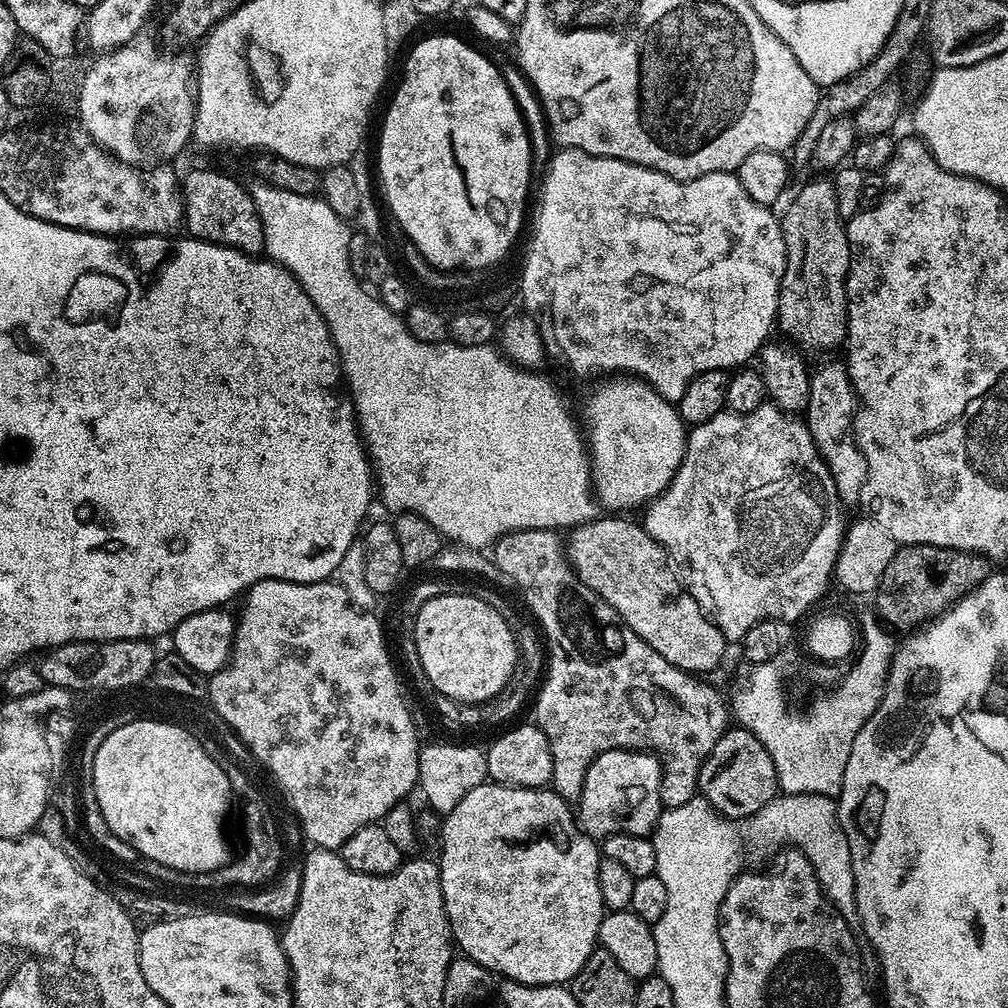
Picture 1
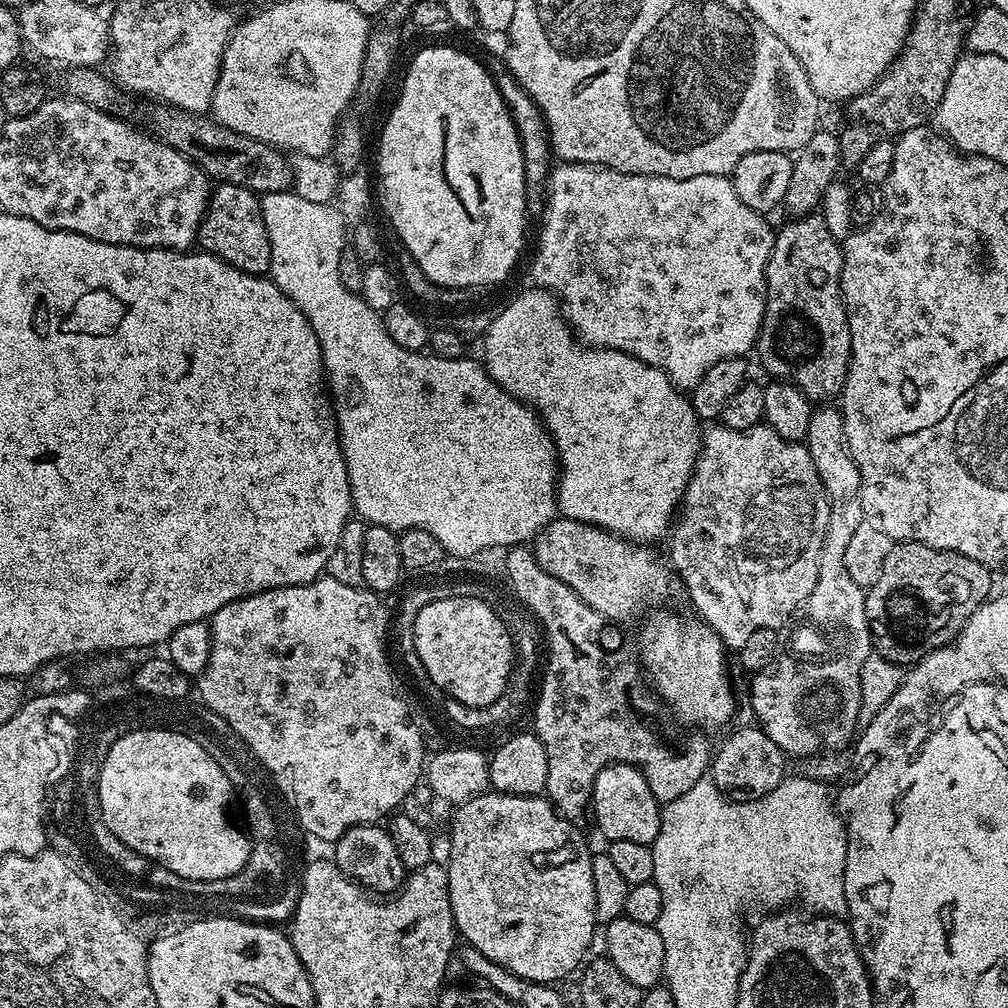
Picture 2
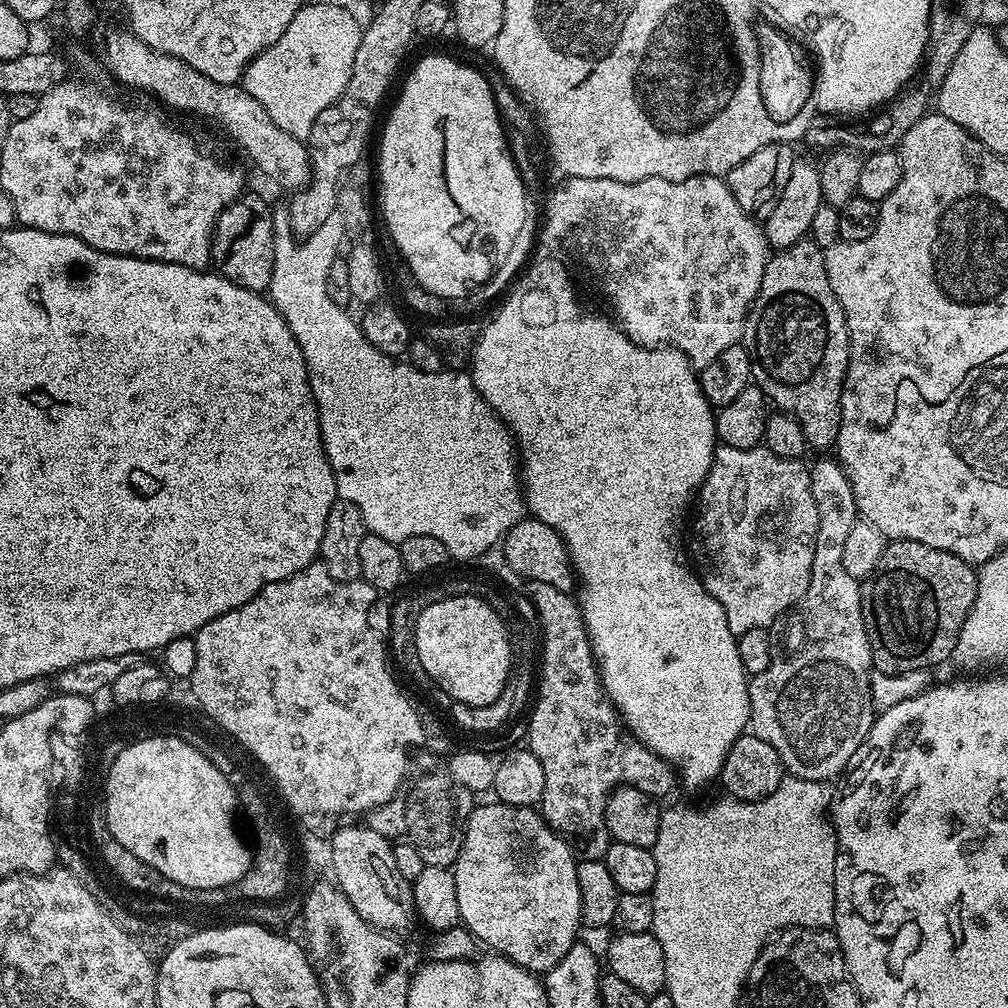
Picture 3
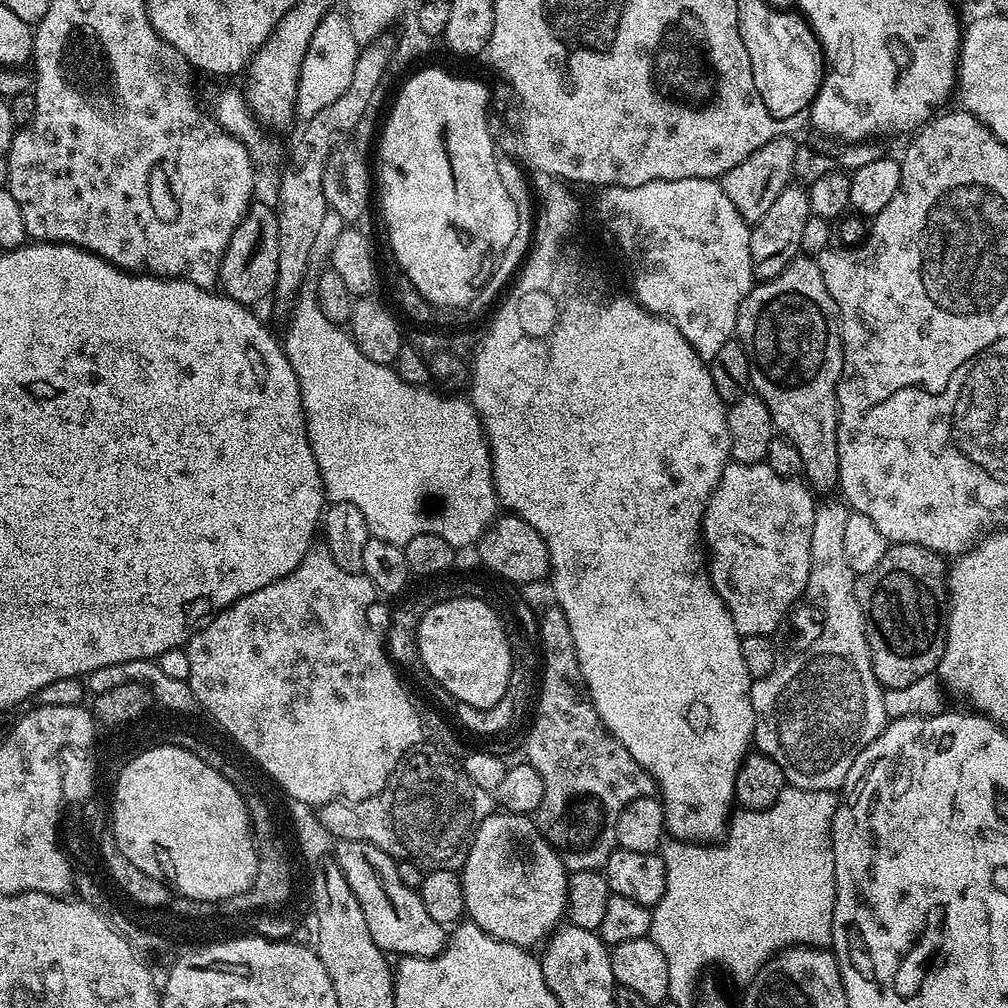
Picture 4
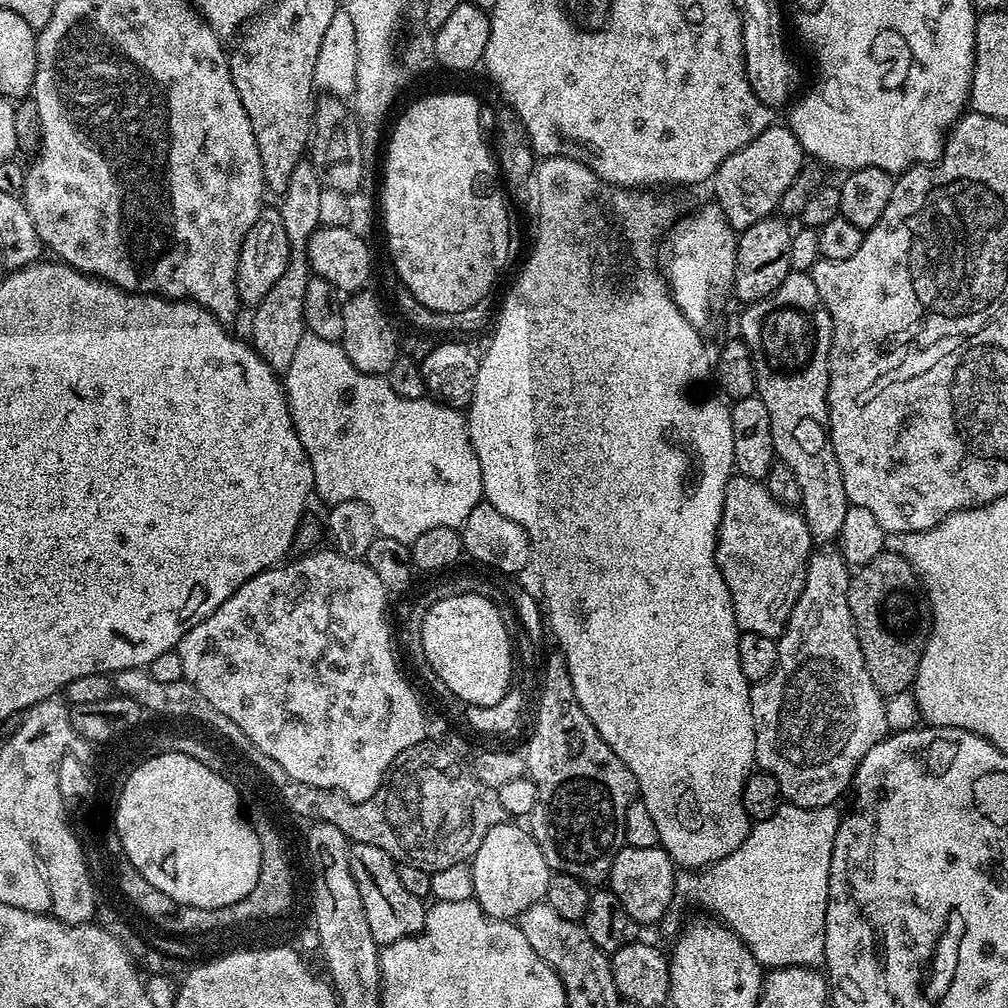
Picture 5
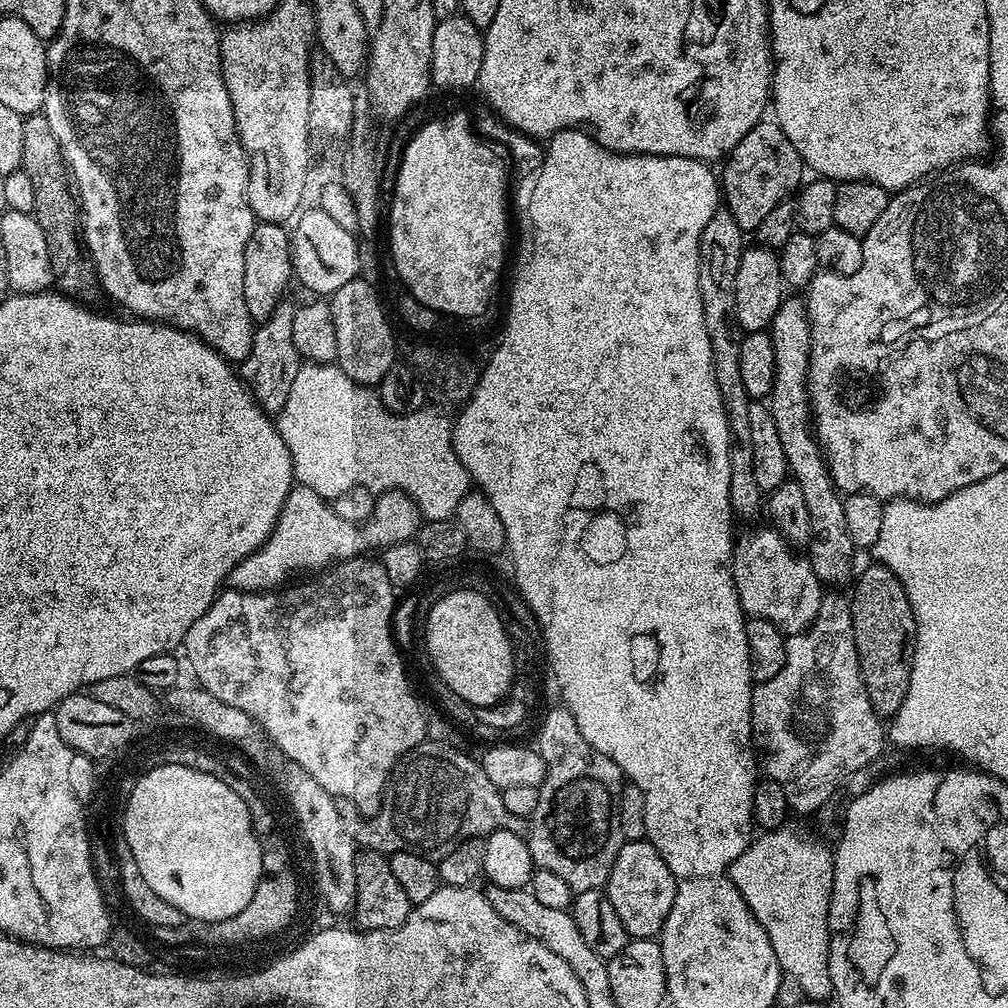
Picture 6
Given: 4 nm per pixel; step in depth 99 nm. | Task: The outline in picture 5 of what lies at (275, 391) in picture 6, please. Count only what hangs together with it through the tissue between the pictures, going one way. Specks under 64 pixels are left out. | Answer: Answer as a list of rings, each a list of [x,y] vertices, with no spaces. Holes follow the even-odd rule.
[[[301,158],[290,176],[286,191],[282,194],[284,201],[279,201],[278,204],[282,214],[282,226],[286,229],[286,238],[290,242],[290,258],[286,262],[286,270],[282,273],[282,278],[278,278],[278,282],[270,286],[266,298],[262,298],[262,302],[255,305],[253,312],[256,313],[252,316],[250,343],[275,372],[283,372],[289,368],[300,341],[306,335],[304,299],[306,286],[314,275],[312,267],[308,265],[308,243],[317,228],[321,227],[318,218],[321,191],[320,175],[317,174],[311,159]]]

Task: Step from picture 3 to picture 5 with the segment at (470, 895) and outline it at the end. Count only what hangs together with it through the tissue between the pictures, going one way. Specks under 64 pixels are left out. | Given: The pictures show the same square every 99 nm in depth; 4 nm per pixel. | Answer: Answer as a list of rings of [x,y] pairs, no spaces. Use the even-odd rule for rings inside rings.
[[[505,822],[491,828],[470,861],[474,899],[486,914],[499,920],[519,917],[531,904],[541,903],[553,873],[531,831],[516,824]]]

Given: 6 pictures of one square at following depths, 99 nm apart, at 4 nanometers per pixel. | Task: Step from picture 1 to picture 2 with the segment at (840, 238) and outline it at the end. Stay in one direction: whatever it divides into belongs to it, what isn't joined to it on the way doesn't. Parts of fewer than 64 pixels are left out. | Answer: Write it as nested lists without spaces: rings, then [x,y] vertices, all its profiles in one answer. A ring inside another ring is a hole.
[[[811,214],[808,216],[798,216],[787,221],[789,224],[784,229],[775,233],[772,241],[772,253],[766,266],[766,286],[768,287],[768,301],[764,307],[764,317],[760,333],[756,339],[754,349],[755,355],[760,355],[760,364],[769,372],[769,377],[775,378],[780,382],[787,382],[798,386],[802,394],[806,394],[809,400],[813,402],[828,402],[831,396],[839,397],[844,391],[844,379],[848,373],[848,363],[852,357],[852,335],[848,329],[848,315],[844,312],[844,302],[840,298],[840,275],[842,274],[842,262],[844,261],[844,249],[841,241],[831,236],[827,229],[826,222],[820,214]]]

